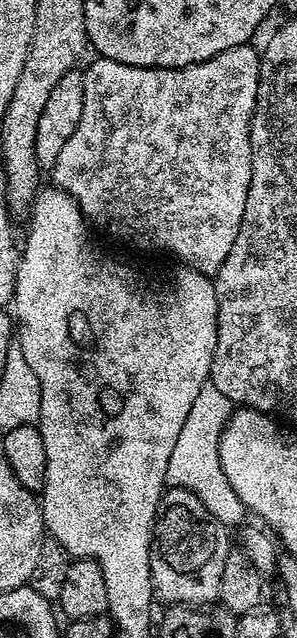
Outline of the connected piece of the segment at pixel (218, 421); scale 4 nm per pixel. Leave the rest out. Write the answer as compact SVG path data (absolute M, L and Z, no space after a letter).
M207 383L196 395L196 403L192 403L192 411L188 411L188 419L184 419L184 427L180 431L180 439L176 439L176 447L172 447L172 455L166 468L166 485L179 489L190 489L208 507L208 511L221 525L233 527L248 517L246 504L238 498L234 488L222 470L220 463L220 439L222 429L226 426L232 412L232 403L216 387Z

